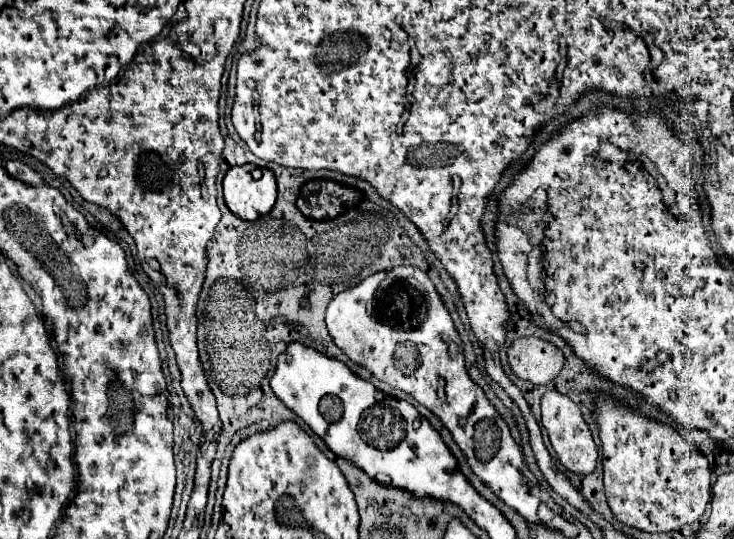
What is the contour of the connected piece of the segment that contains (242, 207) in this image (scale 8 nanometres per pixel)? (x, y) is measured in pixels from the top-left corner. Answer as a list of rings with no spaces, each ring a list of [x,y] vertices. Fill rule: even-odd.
[[[254,164],[234,166],[226,172],[222,186],[228,210],[242,220],[268,214],[276,202],[276,182],[268,168]]]

